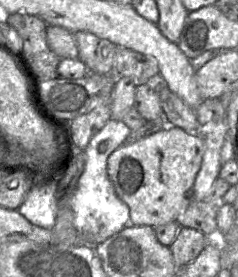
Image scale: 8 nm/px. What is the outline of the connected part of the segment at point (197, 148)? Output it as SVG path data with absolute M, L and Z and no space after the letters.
M173 126L115 150L108 158L107 172L117 196L129 207L129 224L155 228L177 221L192 202L204 152L205 143L200 134L189 134Z

